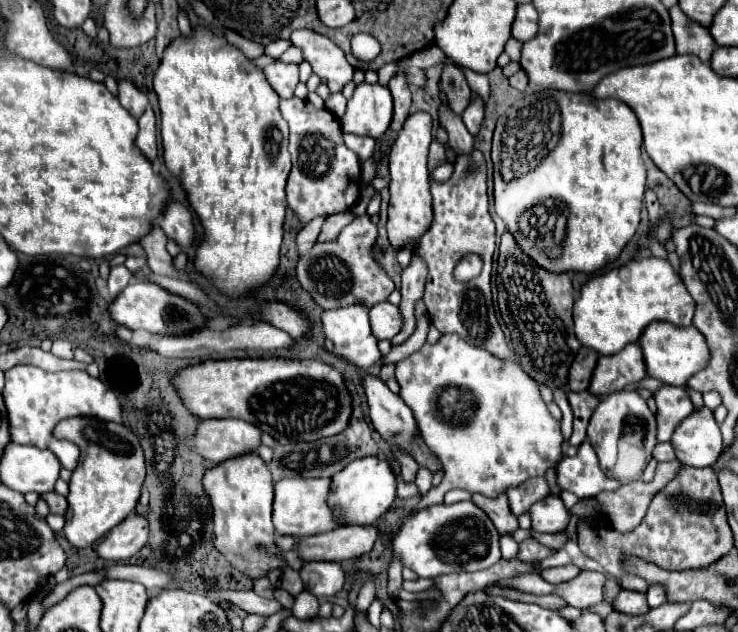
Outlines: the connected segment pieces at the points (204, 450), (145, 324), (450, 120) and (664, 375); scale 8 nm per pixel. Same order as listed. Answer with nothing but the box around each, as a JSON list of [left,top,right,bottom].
[[196,419,262,465],[108,281,204,335],[440,105,474,155],[638,321,710,385]]

